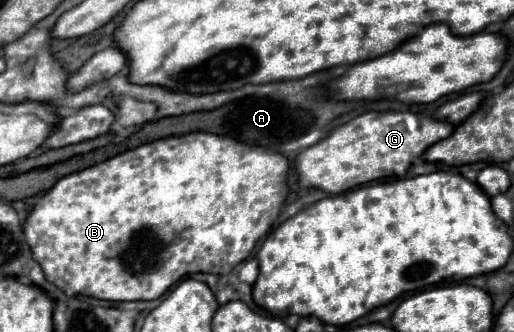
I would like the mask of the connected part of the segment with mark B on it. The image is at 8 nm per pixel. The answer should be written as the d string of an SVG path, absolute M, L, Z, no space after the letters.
M194 131L182 137L164 137L146 145L140 145L132 151L124 151L104 163L94 167L70 173L62 177L48 193L44 193L38 203L34 205L30 217L24 223L26 241L34 253L34 259L40 263L46 279L60 287L68 297L72 295L90 295L104 301L150 301L160 299L172 285L176 285L182 277L192 273L214 273L214 275L228 275L238 263L248 259L258 239L266 237L282 213L286 203L286 195L290 193L288 185L290 177L290 161L276 151L268 151L260 145L242 143L230 135L214 135L206 131Z

